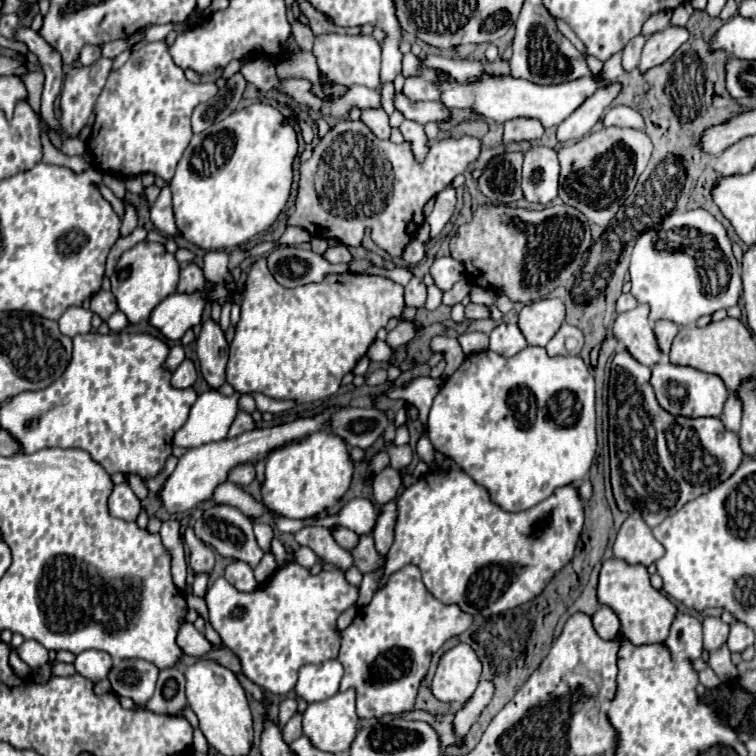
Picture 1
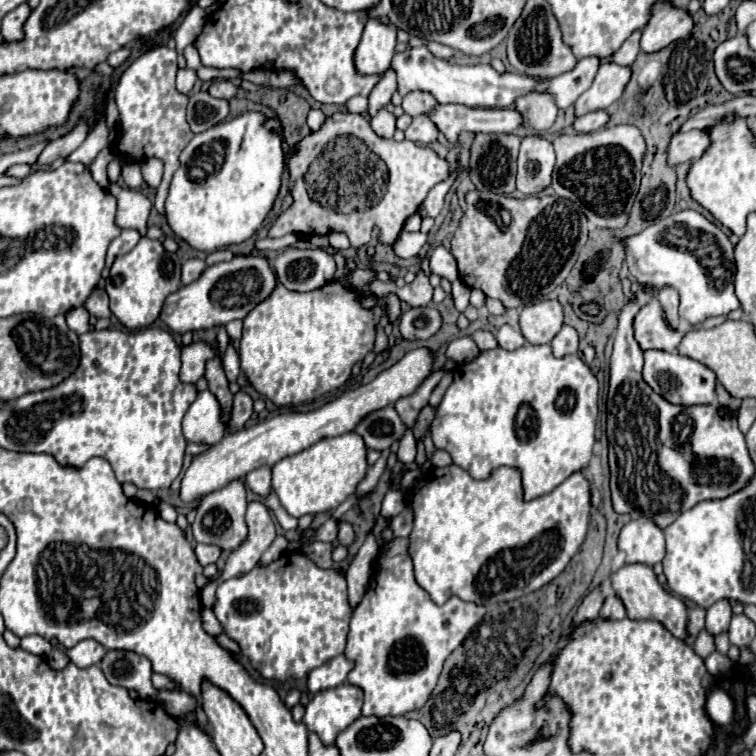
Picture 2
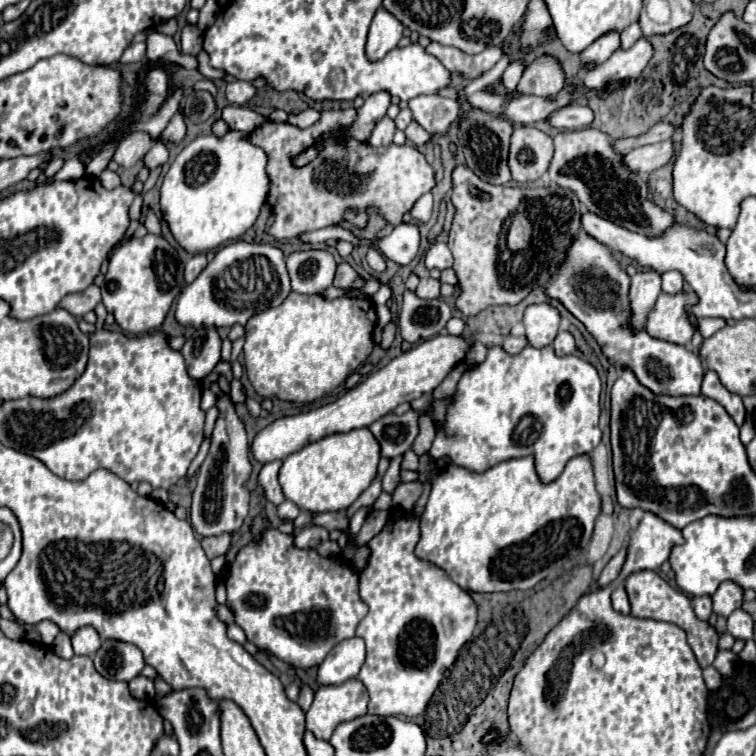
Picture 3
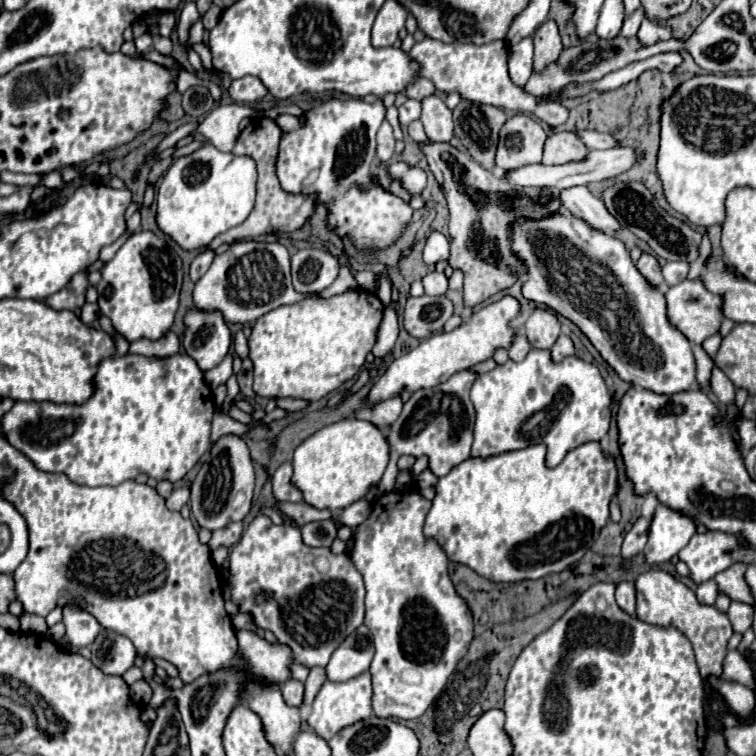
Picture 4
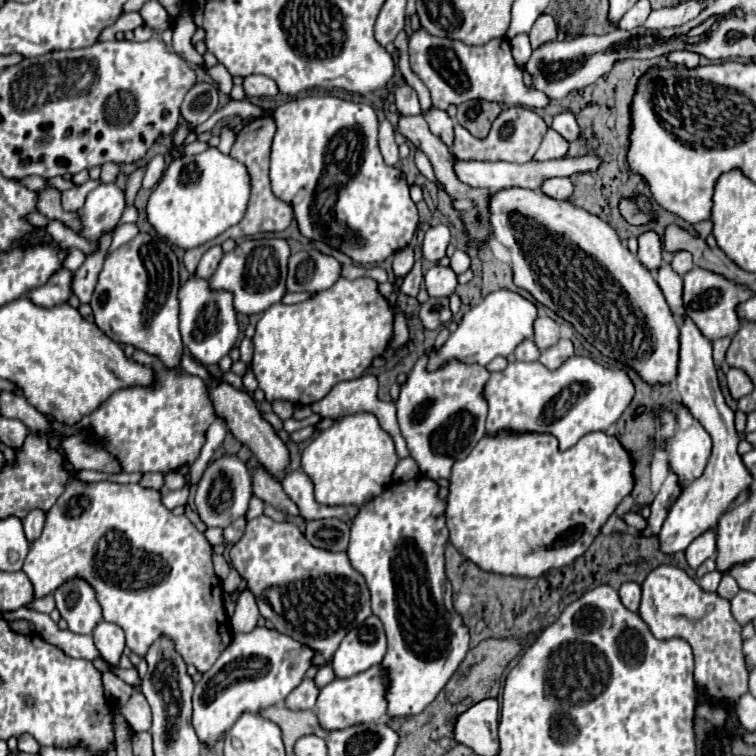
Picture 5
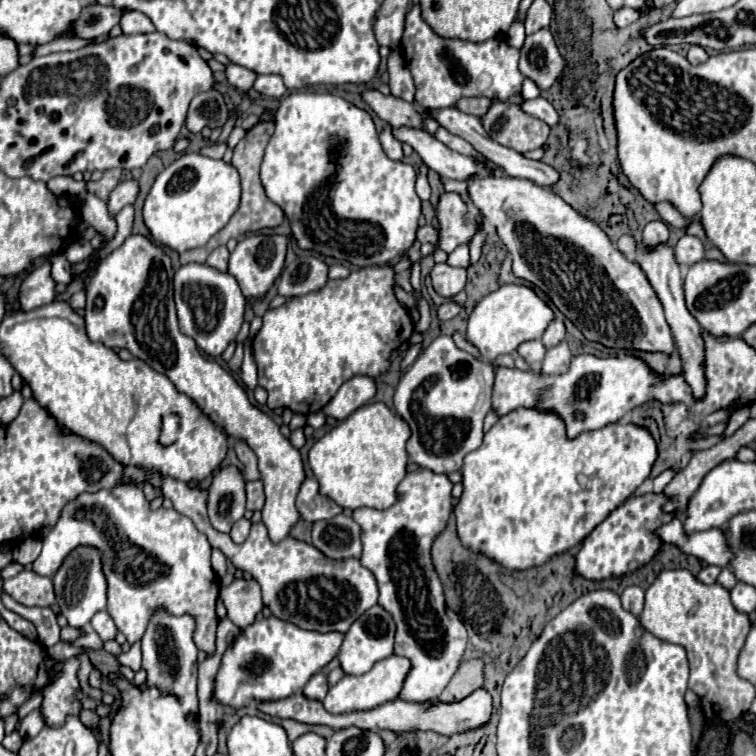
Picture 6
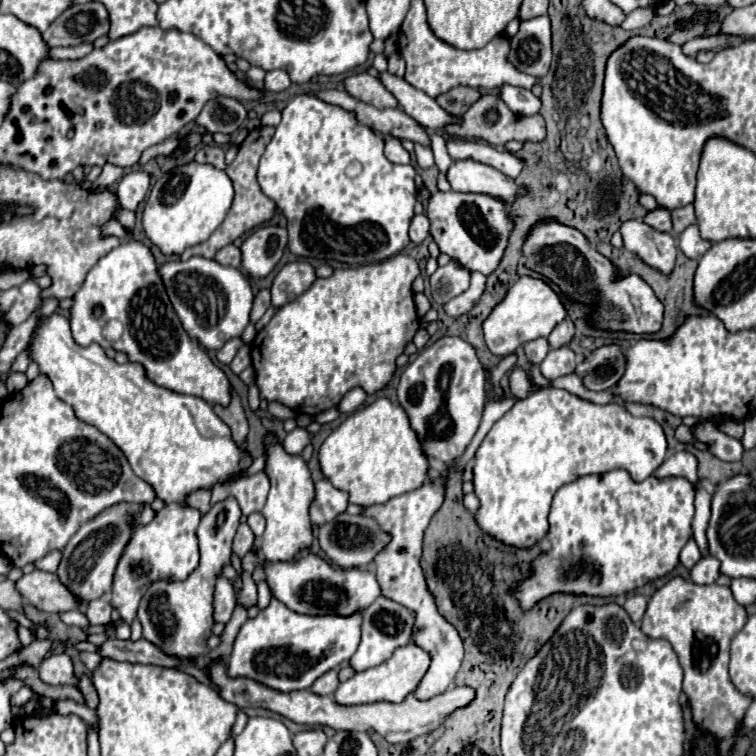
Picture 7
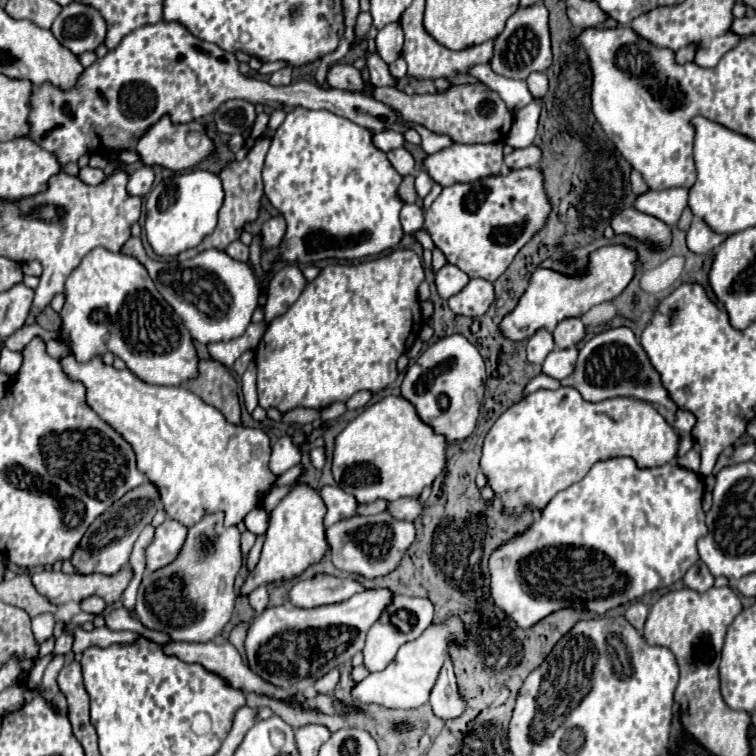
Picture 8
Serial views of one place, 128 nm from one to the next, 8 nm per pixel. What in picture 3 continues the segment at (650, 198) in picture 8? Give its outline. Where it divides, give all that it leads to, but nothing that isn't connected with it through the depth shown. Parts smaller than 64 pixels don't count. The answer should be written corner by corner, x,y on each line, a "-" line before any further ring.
642,268
632,276
630,300
632,300
632,326
640,328
644,324
646,314
656,304
660,296
660,274
650,268

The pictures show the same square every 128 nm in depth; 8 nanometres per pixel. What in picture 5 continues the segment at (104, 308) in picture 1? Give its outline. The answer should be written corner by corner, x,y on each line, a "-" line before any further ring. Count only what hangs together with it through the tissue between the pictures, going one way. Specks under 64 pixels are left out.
60,268
60,270
56,270
48,278
46,284
36,286
36,288
30,288
26,292
26,298
32,300
38,306
44,306
44,308
62,304
72,294
72,290
70,290
70,278
72,278
72,272
66,270
66,268

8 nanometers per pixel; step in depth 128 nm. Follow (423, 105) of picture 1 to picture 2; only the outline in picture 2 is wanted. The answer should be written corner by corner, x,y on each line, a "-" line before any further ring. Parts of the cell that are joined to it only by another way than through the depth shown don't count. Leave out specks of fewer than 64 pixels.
462,104
438,106
430,120
440,128
450,144
462,130
468,132
514,132
526,120
516,108
468,108

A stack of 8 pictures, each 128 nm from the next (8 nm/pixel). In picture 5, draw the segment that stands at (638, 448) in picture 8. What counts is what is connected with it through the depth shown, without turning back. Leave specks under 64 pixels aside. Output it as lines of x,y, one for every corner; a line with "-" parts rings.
502,430
494,436
486,434
476,448
452,468
452,484
446,506
450,542
460,554
494,574
534,578
550,568
568,566
586,552
622,498
632,492
632,470
632,454
616,436
606,432
590,432
568,450
560,450
558,440
552,434
516,434
510,430

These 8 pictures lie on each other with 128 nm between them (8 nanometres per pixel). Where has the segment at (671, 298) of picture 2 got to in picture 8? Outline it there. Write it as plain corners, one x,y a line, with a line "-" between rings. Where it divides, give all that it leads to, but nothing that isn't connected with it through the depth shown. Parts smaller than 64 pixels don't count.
696,220
688,230
688,248
696,254
706,254
718,248
728,236
714,232
704,220

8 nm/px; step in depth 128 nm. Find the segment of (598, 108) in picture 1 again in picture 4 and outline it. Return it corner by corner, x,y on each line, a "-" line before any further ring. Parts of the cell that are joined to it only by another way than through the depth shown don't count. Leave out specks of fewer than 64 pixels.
646,18
638,30
638,38
644,42
644,44
654,44
654,42
660,42
660,40
666,40
672,36
672,26
668,24
662,24
662,22
656,22
656,20
650,20

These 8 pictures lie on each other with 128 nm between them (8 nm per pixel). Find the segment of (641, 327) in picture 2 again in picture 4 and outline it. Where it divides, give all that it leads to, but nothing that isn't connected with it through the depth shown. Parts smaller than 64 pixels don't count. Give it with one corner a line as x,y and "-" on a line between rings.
702,278
696,280
682,280
680,284
672,286
666,292
666,304
668,304
668,318
672,320
672,324
676,324
676,328
680,328
680,332
684,332
684,336
690,340
690,344
698,346
702,344
706,338
710,338
712,334
720,332
720,324
724,320
722,314
722,296
720,294
712,294

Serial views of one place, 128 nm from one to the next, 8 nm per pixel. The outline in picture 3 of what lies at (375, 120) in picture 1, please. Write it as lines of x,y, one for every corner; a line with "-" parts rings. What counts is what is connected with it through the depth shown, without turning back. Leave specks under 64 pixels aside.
384,116
380,120
380,124
374,128
372,136
370,136
370,146
374,146
374,148
378,148
378,146
390,146
392,138
394,138
394,132
396,132
394,122
388,116

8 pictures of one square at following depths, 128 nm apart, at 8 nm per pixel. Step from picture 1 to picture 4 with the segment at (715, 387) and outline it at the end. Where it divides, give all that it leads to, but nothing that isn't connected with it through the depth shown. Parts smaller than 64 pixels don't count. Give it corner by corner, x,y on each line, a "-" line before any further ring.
562,212
540,220
516,218
508,224
508,232
512,254
526,266
524,298
572,320
618,376
632,386
658,394
692,388
696,382
692,346
668,320
664,294
640,274
618,238

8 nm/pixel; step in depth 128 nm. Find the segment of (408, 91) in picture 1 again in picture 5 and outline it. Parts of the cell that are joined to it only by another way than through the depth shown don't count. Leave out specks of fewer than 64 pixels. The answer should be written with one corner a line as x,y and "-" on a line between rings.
432,108
428,114
424,114
428,126
430,126
430,132
436,134
448,148
454,146
454,120
448,118
446,112
442,110
436,110

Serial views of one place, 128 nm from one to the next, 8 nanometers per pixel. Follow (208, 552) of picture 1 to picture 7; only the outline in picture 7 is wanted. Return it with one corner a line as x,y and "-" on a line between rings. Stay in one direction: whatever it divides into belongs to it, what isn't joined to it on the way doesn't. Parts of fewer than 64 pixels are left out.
240,524
238,532
236,532
236,538
234,538
234,554
238,554
242,558
252,548
254,548
254,534
248,528
248,524

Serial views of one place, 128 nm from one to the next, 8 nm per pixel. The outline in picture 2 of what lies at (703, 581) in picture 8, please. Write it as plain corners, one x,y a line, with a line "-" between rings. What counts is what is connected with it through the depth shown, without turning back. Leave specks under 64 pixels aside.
696,606
696,608
690,610
690,614
688,614
688,640
686,640
686,644
690,644
690,646
694,644
698,632
704,628
704,616
706,616
706,610
702,606

